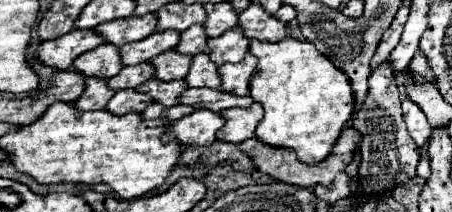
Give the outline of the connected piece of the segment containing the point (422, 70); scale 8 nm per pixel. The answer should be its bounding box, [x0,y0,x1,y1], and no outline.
[408,50,436,84]

